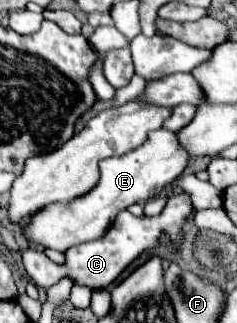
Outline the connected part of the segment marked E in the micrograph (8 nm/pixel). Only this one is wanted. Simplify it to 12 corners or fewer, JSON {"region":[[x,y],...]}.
{"region":[[175,131],[99,163],[89,195],[29,221],[55,251],[101,237],[117,213],[157,197],[189,163]]}

